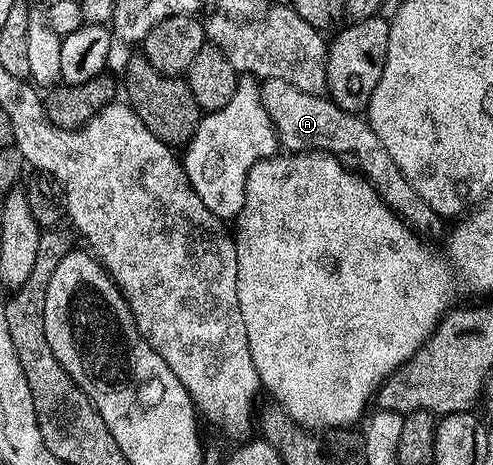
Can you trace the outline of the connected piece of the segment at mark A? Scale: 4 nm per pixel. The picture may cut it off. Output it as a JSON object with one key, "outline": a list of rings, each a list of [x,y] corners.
{"outline":[[[267,78],[260,83],[260,88],[261,99],[267,108],[267,114],[271,116],[271,124],[277,130],[278,143],[280,143],[286,151],[328,152],[334,156],[346,156],[345,154],[350,154],[350,156],[357,161],[358,167],[356,166],[356,169],[377,189],[381,199],[383,199],[392,210],[396,210],[397,215],[405,219],[410,226],[416,228],[418,231],[424,232],[424,230],[435,221],[432,208],[417,195],[415,188],[411,188],[411,184],[403,176],[403,172],[399,172],[395,160],[391,160],[387,148],[383,148],[379,136],[375,136],[375,132],[371,129],[368,121],[366,121],[364,117],[339,108],[333,103],[333,99],[328,96],[303,92],[299,88],[295,88],[295,84],[287,84],[287,80]]]}

